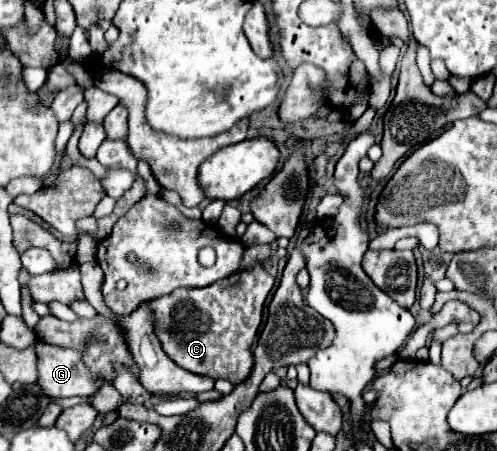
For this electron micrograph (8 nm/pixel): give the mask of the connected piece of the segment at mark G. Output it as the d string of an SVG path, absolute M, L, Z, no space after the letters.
M41 340L35 342L37 352L37 384L43 386L49 398L69 398L69 396L91 396L99 390L85 368L81 354L77 350L55 348Z

